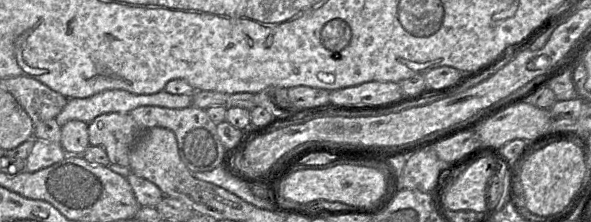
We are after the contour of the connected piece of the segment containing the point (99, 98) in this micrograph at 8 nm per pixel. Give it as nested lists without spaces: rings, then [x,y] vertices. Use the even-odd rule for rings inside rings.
[[[105,90],[86,98],[68,99],[62,111],[55,117],[60,128],[70,120],[87,124],[106,113],[130,113],[139,106],[186,108],[192,105],[192,95],[170,94],[162,90],[148,95],[130,93],[126,90]]]

